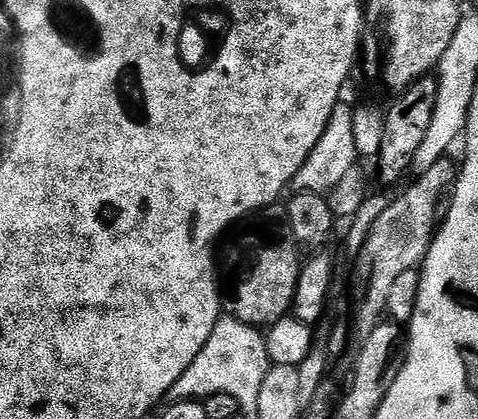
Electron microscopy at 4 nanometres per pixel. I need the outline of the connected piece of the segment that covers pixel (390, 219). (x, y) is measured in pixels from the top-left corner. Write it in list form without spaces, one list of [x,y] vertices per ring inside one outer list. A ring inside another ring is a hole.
[[[449,157],[442,158],[426,172],[417,175],[414,182],[391,201],[378,217],[358,254],[355,255],[352,302],[355,322],[352,323],[351,341],[359,344],[380,325],[386,312],[387,295],[399,274],[417,269],[428,254],[429,244],[435,235],[438,221],[436,210],[441,207],[442,194],[456,181],[458,168]]]

